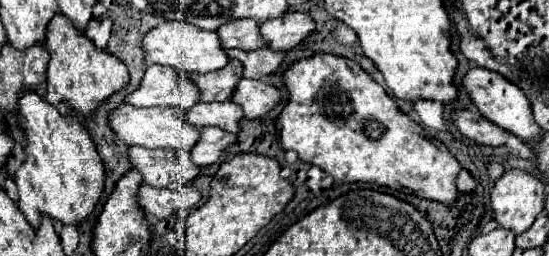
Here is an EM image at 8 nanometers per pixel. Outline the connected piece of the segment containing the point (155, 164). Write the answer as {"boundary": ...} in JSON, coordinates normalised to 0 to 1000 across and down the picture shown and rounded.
{"boundary":[[[257,570],[235,578],[235,625],[260,688],[260,711],[286,734],[308,719],[344,719],[359,695],[362,648],[352,641],[337,586],[271,586]]]}

